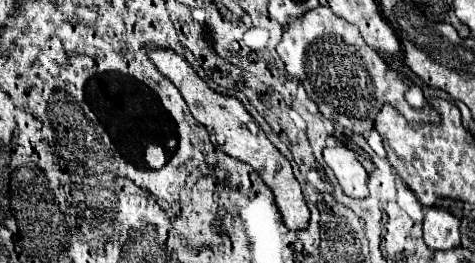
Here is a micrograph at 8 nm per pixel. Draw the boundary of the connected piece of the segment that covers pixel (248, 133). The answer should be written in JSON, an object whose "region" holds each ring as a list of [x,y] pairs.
{"region":[[[150,46],[148,48],[148,58],[150,62],[158,68],[158,72],[168,78],[178,90],[180,94],[184,96],[192,116],[206,126],[208,134],[210,134],[210,140],[212,144],[216,142],[216,136],[224,136],[224,144],[218,144],[216,146],[226,152],[228,156],[236,158],[236,160],[242,160],[246,164],[250,164],[260,176],[262,180],[266,180],[266,184],[272,188],[274,196],[276,196],[276,204],[280,208],[280,214],[286,222],[286,226],[290,230],[302,230],[308,226],[308,218],[310,218],[310,210],[304,202],[304,196],[302,196],[302,190],[300,190],[300,184],[298,180],[294,178],[294,172],[292,172],[292,166],[290,162],[280,154],[280,150],[268,140],[268,136],[264,134],[264,130],[256,124],[256,120],[248,114],[248,110],[244,108],[244,104],[236,98],[236,96],[226,96],[226,94],[220,94],[216,90],[212,90],[196,72],[194,68],[180,56],[176,54],[174,50],[170,48],[160,48],[160,46]]]}

